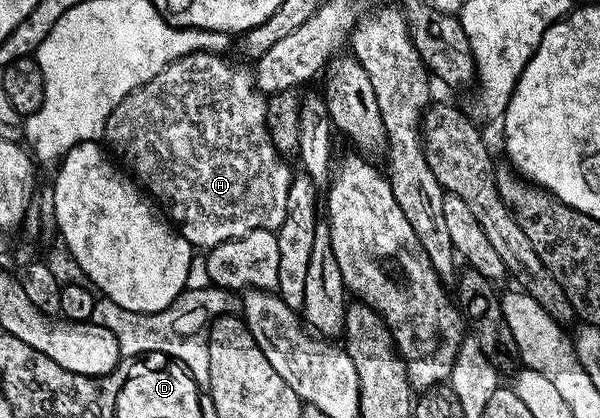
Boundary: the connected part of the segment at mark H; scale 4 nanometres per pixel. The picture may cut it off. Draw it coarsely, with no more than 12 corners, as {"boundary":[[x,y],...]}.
{"boundary":[[179,57],[107,148],[204,251],[279,230],[294,176],[249,66]]}

